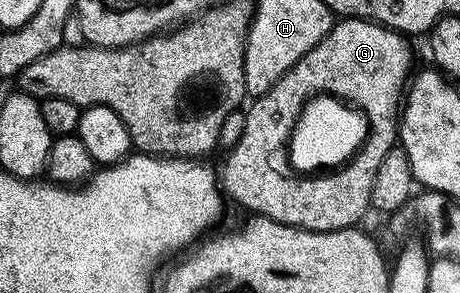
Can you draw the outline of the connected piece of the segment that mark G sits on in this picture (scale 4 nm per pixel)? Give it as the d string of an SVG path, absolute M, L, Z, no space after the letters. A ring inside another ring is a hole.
M342 17L335 22L334 26L318 44L268 93L257 96L250 108L245 108L244 133L240 133L238 142L229 148L226 160L220 167L220 187L227 200L235 199L242 207L247 207L255 216L269 218L284 225L300 226L303 231L339 231L345 227L361 224L362 214L369 210L370 198L372 197L372 181L376 181L376 169L380 169L380 161L384 161L384 153L388 153L396 146L398 139L398 125L400 112L404 102L404 92L412 78L410 66L414 63L414 55L410 52L411 40L401 31L393 31L391 27L384 27L381 23L374 23L370 19L356 19ZM315 96L337 96L338 99L353 105L359 109L366 119L374 119L369 127L366 140L358 148L357 154L341 168L342 175L338 173L326 173L322 183L309 183L309 178L281 179L274 175L274 167L270 164L270 155L287 146L290 135L301 117L307 103Z

